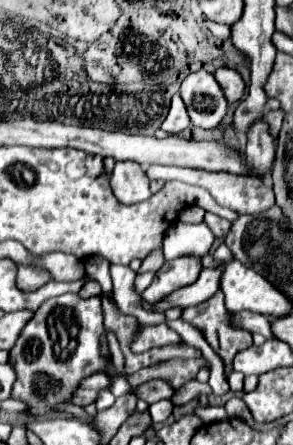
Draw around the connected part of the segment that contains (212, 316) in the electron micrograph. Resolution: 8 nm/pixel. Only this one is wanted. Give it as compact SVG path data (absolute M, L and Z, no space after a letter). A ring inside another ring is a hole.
M216 292L200 306L184 308L182 320L196 326L204 334L206 342L222 358L226 376L232 372L232 356L236 356L238 350L252 346L252 334L240 326L234 326L232 312L224 306L222 292Z

